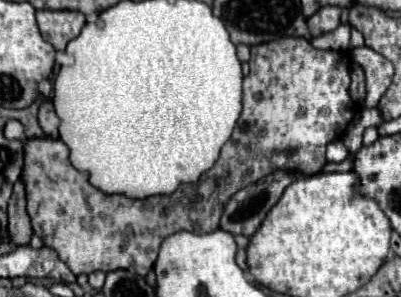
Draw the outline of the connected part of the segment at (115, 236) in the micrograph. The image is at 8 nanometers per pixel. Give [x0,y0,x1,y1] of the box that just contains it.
[22,37,358,277]

